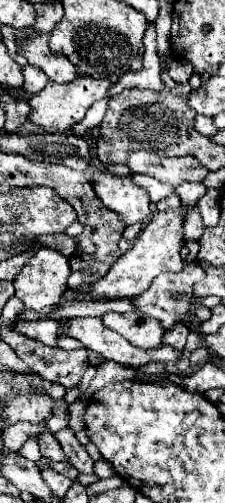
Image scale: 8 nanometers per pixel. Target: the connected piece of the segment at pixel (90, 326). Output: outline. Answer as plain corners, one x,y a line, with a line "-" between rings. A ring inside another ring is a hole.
70,318
68,322
60,322
60,330
64,336
82,342
84,348
98,352
106,360
126,366
144,366
150,360
176,362
180,356
180,350
172,346
160,346
156,350
140,350
130,342
124,342
120,334
108,330
100,322
100,318

